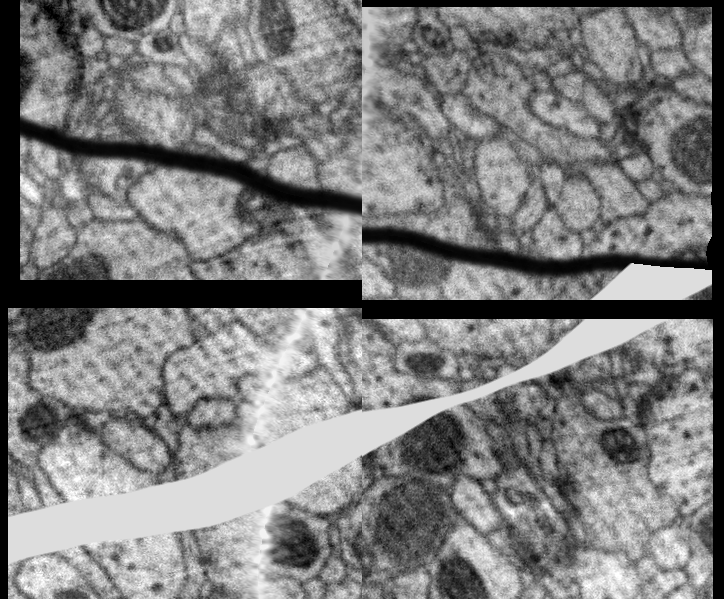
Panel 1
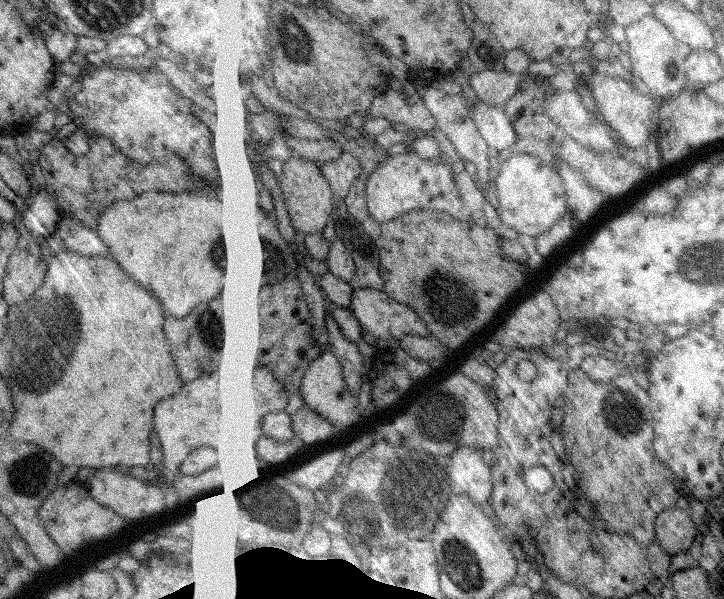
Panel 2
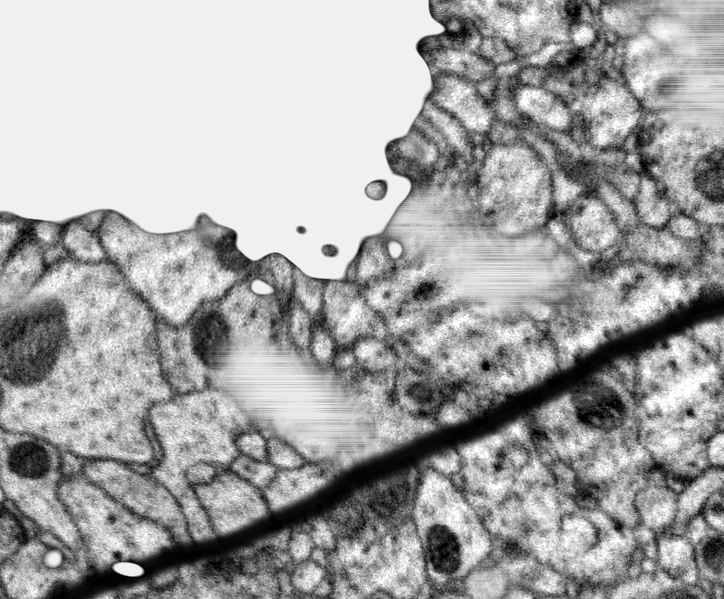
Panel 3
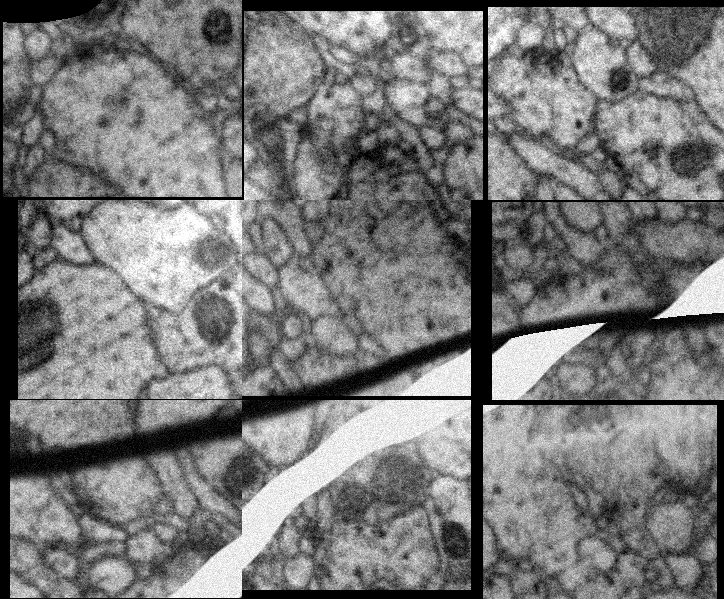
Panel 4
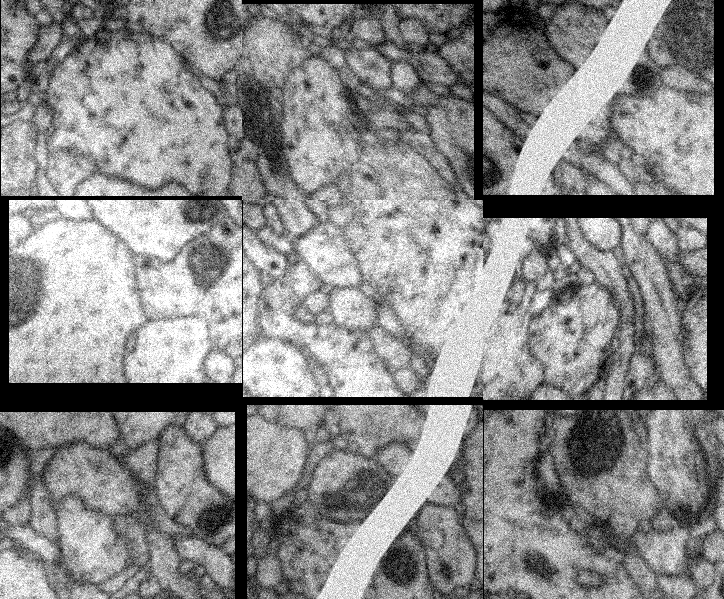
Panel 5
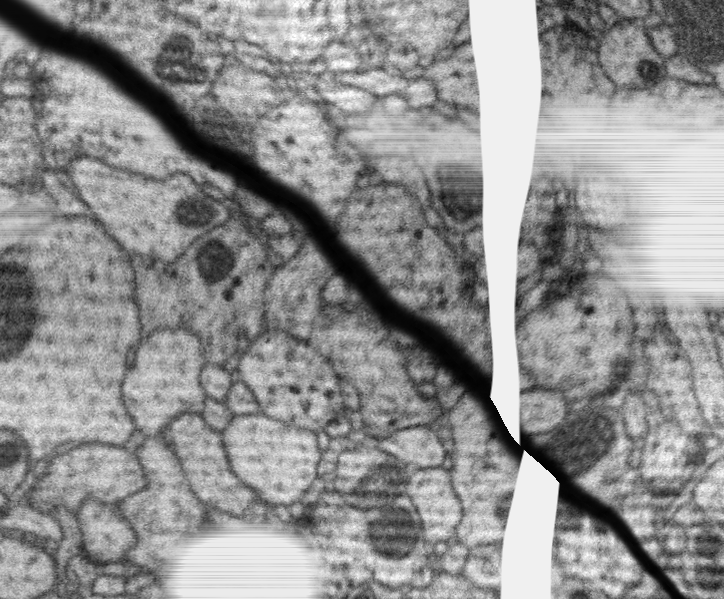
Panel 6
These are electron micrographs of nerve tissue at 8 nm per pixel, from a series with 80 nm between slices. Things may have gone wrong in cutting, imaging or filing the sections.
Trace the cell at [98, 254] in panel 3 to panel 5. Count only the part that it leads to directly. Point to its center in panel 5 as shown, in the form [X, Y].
[73, 206]

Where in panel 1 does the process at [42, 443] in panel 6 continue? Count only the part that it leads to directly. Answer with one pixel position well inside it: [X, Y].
[100, 334]

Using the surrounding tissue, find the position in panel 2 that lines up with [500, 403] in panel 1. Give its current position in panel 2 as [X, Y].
[516, 381]

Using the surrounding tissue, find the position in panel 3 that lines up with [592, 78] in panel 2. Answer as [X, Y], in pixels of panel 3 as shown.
[585, 83]

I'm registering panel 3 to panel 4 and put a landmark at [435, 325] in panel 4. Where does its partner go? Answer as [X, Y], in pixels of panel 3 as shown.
[471, 340]

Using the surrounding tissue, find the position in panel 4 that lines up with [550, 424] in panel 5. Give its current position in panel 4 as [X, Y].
[534, 411]

